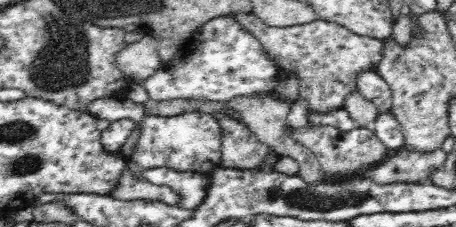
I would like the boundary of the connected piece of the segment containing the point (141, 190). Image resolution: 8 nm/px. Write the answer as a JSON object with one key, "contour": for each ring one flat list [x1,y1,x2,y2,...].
{"contour":[[125,166,120,174,118,183,111,189,112,196,118,200,158,201,171,206,180,203,180,196,167,185,154,185,140,176,130,173]]}

